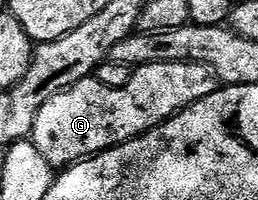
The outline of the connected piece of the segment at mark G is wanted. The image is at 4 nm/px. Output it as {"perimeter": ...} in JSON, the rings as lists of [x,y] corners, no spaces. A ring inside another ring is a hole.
{"perimeter":[[[154,62],[149,66],[139,67],[133,73],[130,84],[125,86],[107,86],[95,76],[83,78],[78,84],[68,90],[60,90],[48,98],[46,104],[42,104],[34,120],[30,141],[37,146],[38,152],[46,158],[50,166],[67,168],[83,159],[103,154],[113,146],[121,146],[156,126],[164,125],[186,107],[213,94],[217,88],[212,69],[202,62]]]}

